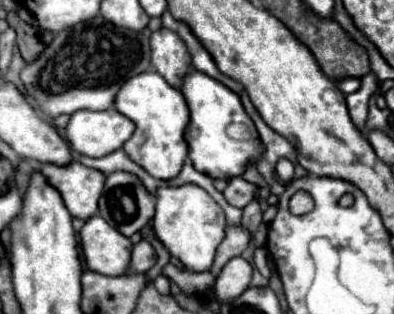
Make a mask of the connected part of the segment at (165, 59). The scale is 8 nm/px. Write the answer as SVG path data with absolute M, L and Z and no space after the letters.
M160 27L150 37L152 47L152 69L160 73L172 87L180 89L184 75L190 69L190 55L186 51L186 45L174 31Z

